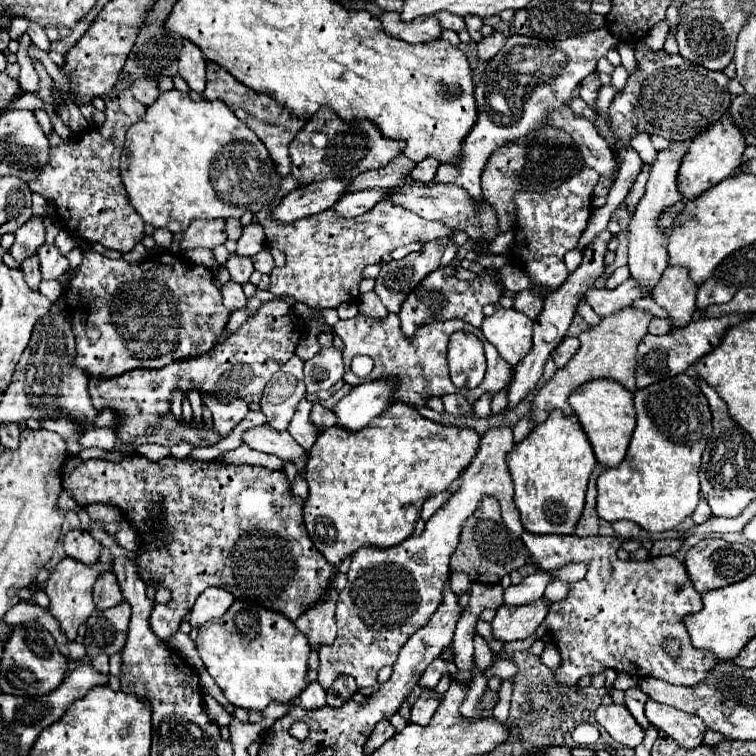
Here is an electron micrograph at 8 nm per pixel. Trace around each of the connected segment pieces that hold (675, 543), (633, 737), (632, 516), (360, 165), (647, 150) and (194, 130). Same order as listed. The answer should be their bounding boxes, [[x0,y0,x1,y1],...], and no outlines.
[[651,540,683,556],[595,704,645,748],[597,374,711,532],[289,106,403,184],[631,134,657,164],[120,92,279,234]]

